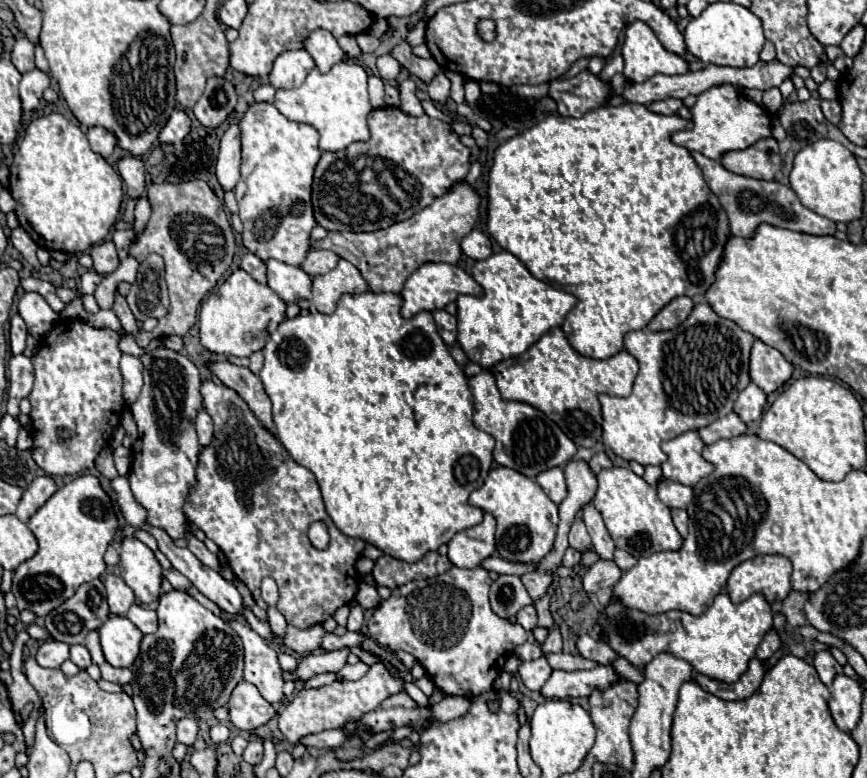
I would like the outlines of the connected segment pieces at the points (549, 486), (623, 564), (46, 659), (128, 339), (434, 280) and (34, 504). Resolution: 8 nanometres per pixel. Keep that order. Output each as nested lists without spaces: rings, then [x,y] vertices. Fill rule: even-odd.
[[[553,467],[553,469],[547,469],[543,473],[537,475],[537,483],[541,485],[541,489],[547,493],[547,497],[553,501],[553,503],[561,503],[567,495],[567,485],[565,485],[565,477],[563,477],[563,471],[559,467]]]
[[[617,549],[615,551],[615,563],[621,571],[629,571],[637,563],[637,559],[633,555],[629,555],[627,551],[623,551],[623,549]]]
[[[45,641],[35,655],[41,667],[51,667],[51,669],[59,667],[67,657],[69,657],[69,645],[59,641]]]
[[[123,335],[119,340],[119,349],[122,353],[131,354],[137,358],[140,356],[151,353],[153,350],[161,345],[161,339],[153,339],[147,348],[141,348],[137,345],[133,337],[130,335]]]
[[[425,263],[419,269],[415,269],[409,279],[405,281],[403,289],[401,289],[401,299],[403,299],[403,307],[401,307],[401,315],[405,319],[411,319],[415,313],[419,311],[435,311],[435,309],[443,309],[447,303],[455,301],[459,295],[481,295],[481,287],[479,283],[467,275],[463,269],[459,269],[457,265],[449,265],[449,263]]]
[[[37,477],[37,479],[25,489],[25,493],[23,493],[23,497],[21,497],[21,503],[19,503],[15,515],[17,515],[23,523],[27,523],[29,517],[31,517],[55,491],[57,491],[57,485],[55,485],[55,481],[53,481],[51,477]]]

